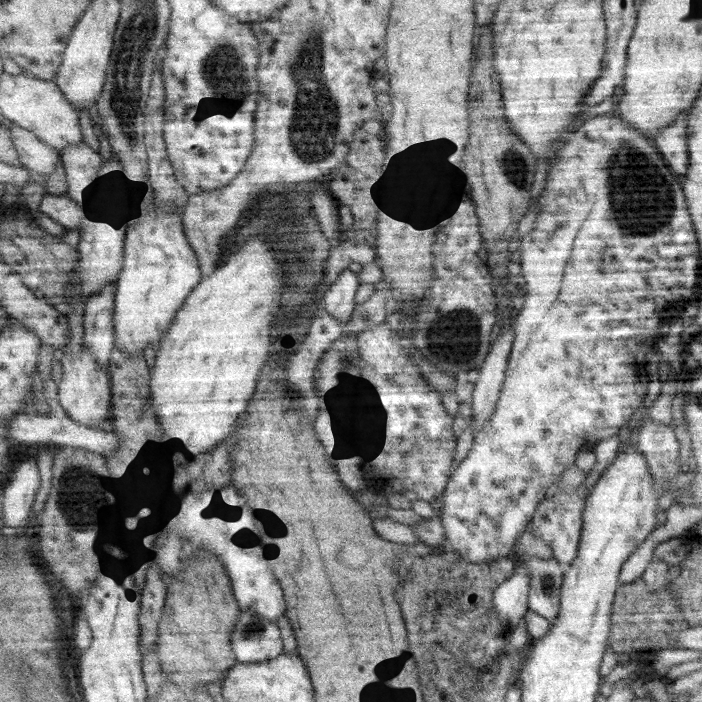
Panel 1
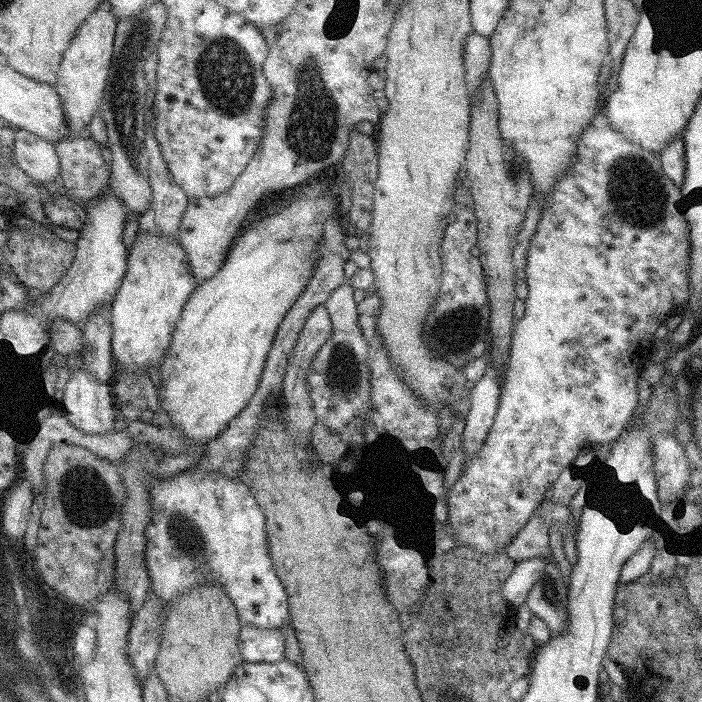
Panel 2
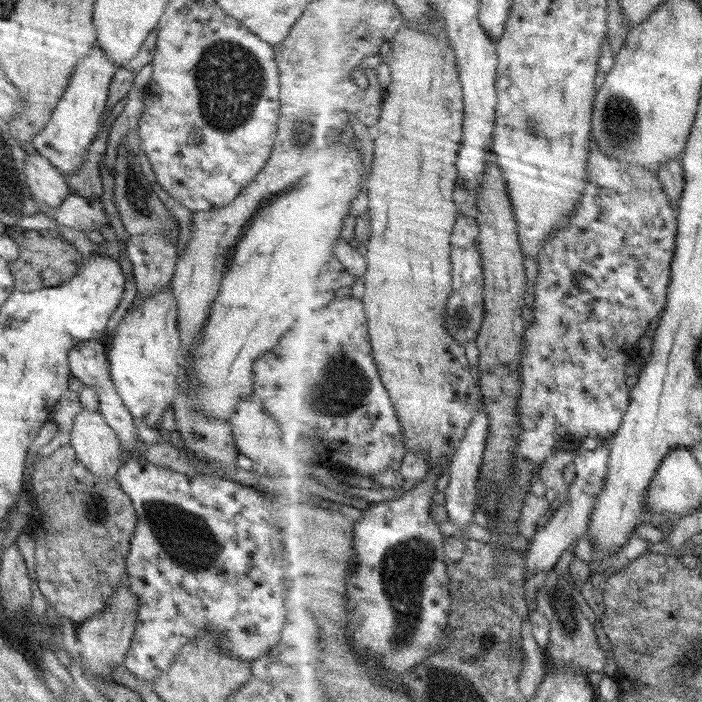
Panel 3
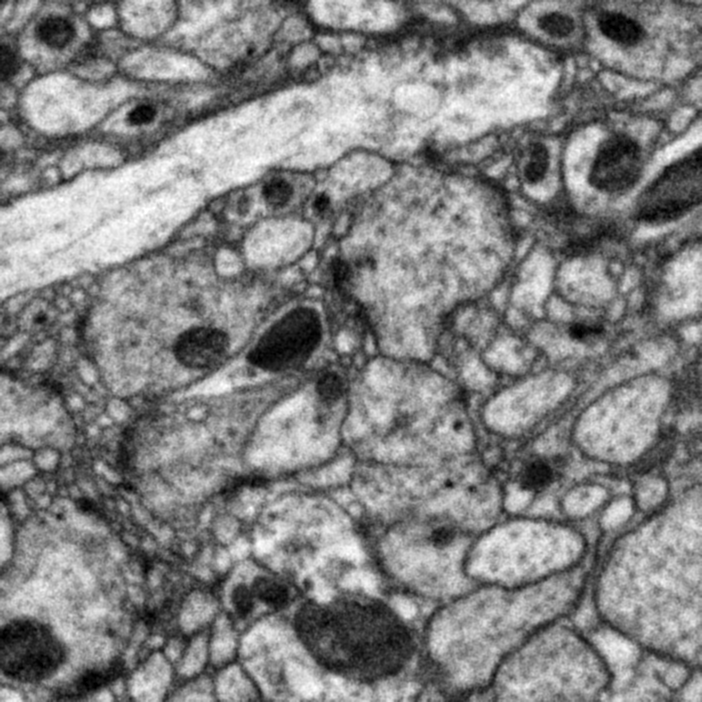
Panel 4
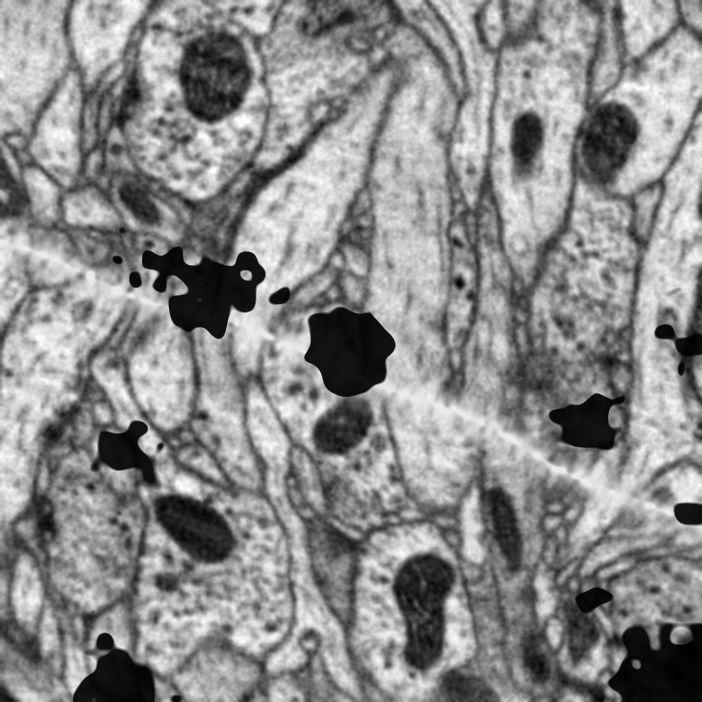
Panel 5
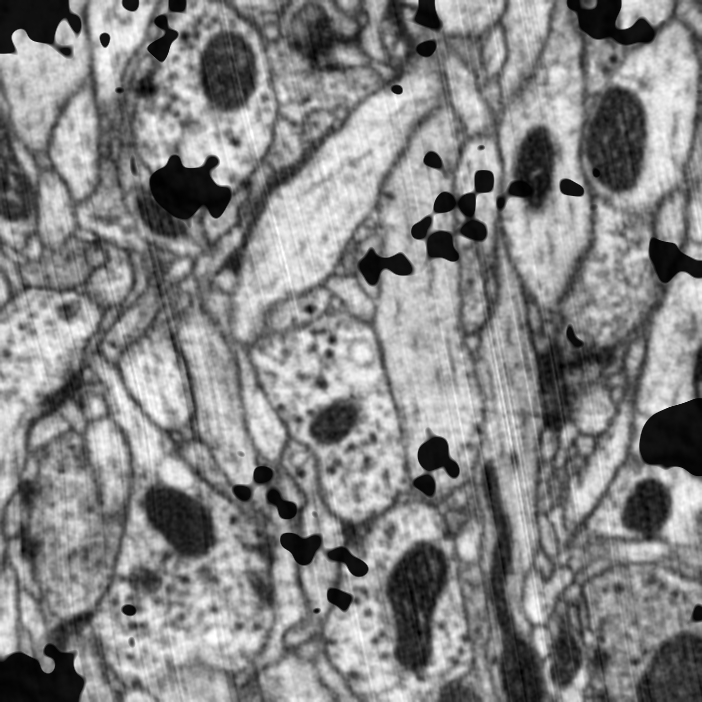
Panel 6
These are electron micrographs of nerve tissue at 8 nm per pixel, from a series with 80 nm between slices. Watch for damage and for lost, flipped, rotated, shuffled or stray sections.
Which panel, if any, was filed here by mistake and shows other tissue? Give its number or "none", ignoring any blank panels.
4

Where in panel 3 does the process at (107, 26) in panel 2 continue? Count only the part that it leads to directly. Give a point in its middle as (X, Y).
(76, 118)

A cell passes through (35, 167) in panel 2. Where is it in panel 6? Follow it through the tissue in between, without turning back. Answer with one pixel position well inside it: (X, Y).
(56, 220)

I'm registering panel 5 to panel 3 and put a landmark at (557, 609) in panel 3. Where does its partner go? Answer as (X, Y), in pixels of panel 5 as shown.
(569, 612)

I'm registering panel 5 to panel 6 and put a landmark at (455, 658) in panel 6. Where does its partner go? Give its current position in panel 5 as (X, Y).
(464, 652)

